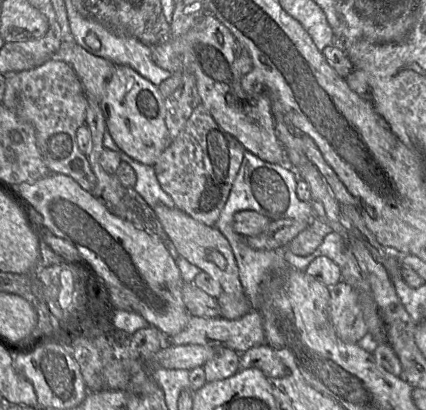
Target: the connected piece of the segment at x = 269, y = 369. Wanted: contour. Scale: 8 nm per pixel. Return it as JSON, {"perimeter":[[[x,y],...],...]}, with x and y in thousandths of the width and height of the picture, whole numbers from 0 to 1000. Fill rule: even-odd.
{"perimeter":[[[624,839],[596,844],[568,861],[561,871],[561,905],[603,898],[634,927],[667,920],[676,900],[638,849]]]}

